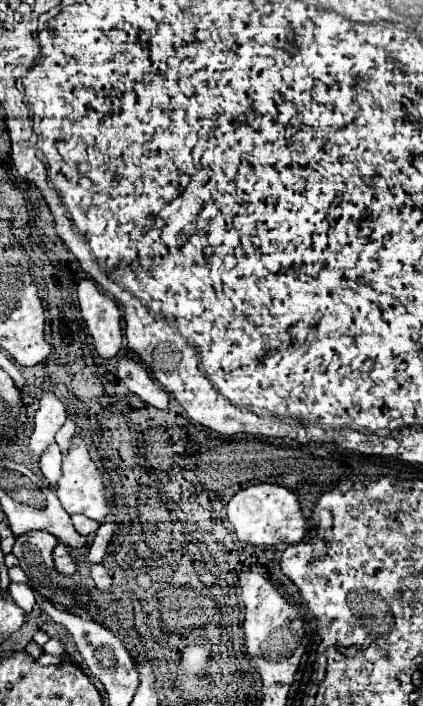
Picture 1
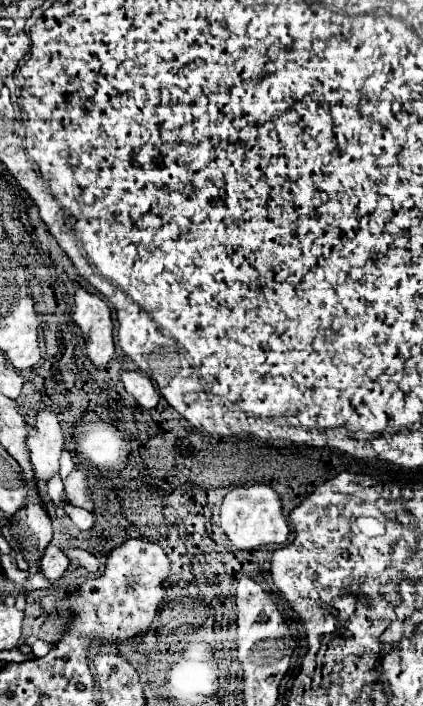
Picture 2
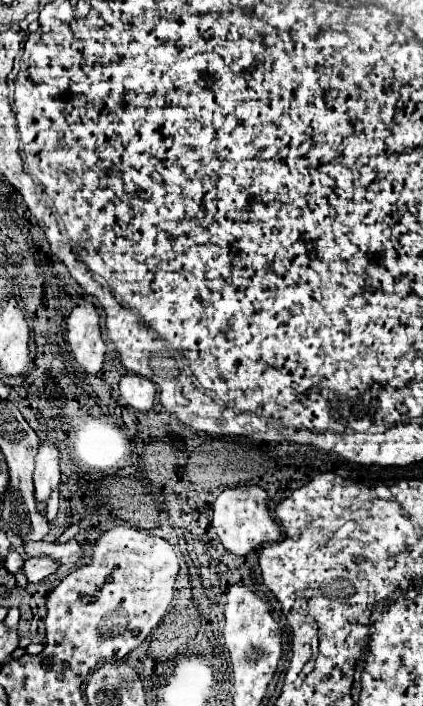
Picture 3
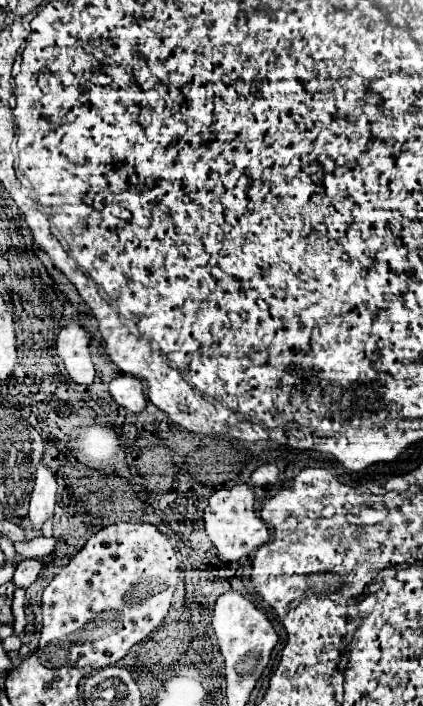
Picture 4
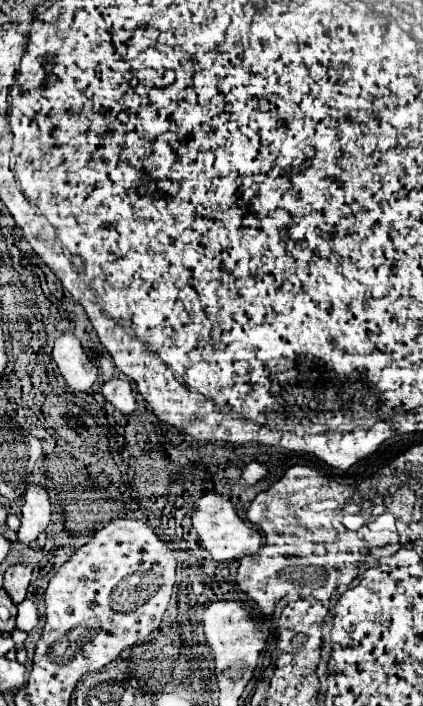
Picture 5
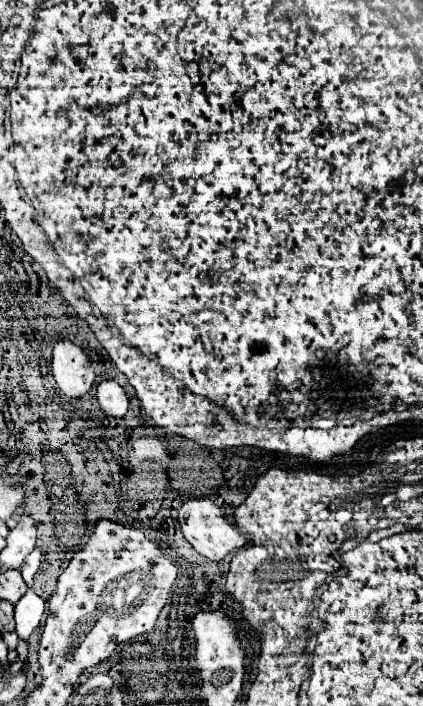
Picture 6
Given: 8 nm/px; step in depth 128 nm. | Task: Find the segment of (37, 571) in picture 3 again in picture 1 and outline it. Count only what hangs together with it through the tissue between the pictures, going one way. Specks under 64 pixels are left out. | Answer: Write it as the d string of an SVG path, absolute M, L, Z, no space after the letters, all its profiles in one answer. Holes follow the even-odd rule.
M58 544L58 546L54 548L52 558L54 558L56 570L58 570L60 574L68 574L68 576L70 576L70 574L76 570L76 566L74 566L70 554L68 554L68 548L64 548L64 544Z

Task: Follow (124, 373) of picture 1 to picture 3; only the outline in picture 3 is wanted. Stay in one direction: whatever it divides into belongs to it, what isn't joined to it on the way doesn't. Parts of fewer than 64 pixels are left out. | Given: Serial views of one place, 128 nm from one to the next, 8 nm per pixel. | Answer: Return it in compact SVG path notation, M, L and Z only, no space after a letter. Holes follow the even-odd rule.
M124 374L120 378L120 396L134 408L134 410L150 410L156 398L156 386L148 382L148 378L136 374Z

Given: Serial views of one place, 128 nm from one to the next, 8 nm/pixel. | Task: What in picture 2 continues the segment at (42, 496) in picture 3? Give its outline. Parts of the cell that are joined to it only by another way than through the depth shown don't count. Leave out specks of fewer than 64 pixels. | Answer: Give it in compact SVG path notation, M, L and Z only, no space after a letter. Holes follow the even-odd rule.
M44 410L36 418L36 432L30 434L30 460L34 464L38 484L46 484L60 468L60 452L62 452L62 430L58 418Z

